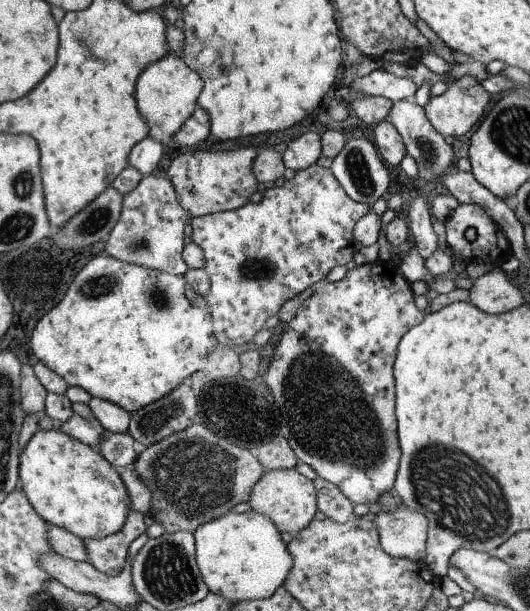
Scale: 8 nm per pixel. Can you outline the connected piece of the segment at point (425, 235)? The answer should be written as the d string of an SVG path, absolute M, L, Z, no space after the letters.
M422 197L412 199L412 202L409 203L406 218L410 219L409 230L412 231L412 238L414 238L413 245L416 246L418 254L426 260L439 250L438 237L432 227L435 220L432 216L431 206L426 204L426 199Z

